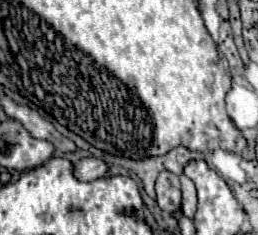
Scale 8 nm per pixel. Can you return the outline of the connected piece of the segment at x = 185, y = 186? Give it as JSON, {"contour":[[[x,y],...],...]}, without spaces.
{"contour":[[[181,175],[181,191],[183,191],[183,207],[181,207],[181,211],[183,211],[185,217],[193,219],[193,215],[197,211],[197,193],[195,193],[193,181],[189,177],[185,177],[185,175]]]}

